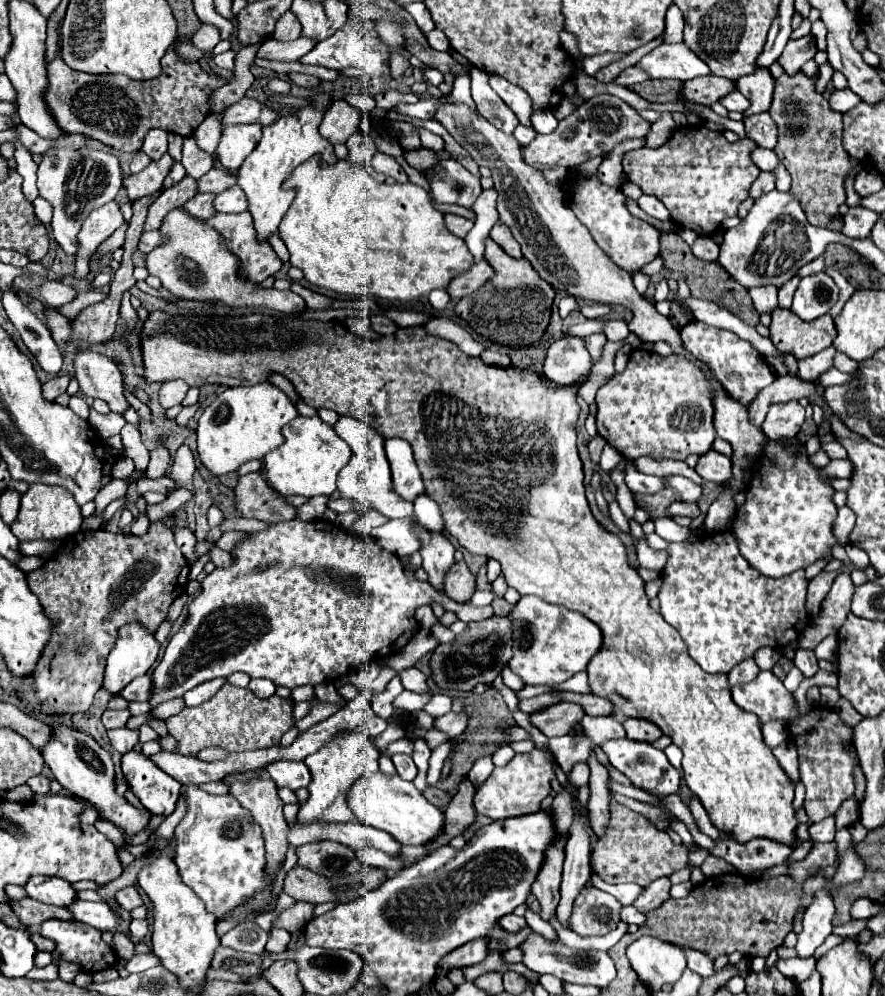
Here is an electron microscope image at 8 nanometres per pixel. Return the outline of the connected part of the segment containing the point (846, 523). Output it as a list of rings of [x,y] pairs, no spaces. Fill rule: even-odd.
[[[840,507],[838,509],[838,519],[834,521],[834,533],[838,535],[838,543],[846,545],[848,543],[848,535],[854,527],[854,513],[848,507]]]

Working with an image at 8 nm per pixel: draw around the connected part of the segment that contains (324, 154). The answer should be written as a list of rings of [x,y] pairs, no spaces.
[[[318,95],[318,97],[310,97],[312,101],[320,103],[322,109],[300,109],[294,115],[284,115],[280,117],[274,125],[264,127],[264,135],[260,139],[260,143],[254,147],[254,151],[246,157],[246,161],[242,163],[242,167],[236,171],[236,179],[238,179],[238,187],[246,193],[248,199],[248,211],[254,217],[254,231],[256,231],[256,239],[260,243],[266,243],[270,235],[278,233],[278,225],[282,221],[282,215],[288,211],[294,193],[282,189],[282,183],[292,175],[292,171],[308,161],[314,155],[320,155],[326,163],[336,163],[336,155],[332,145],[318,133],[318,123],[322,121],[324,115],[324,107],[330,105],[330,97],[328,95]]]

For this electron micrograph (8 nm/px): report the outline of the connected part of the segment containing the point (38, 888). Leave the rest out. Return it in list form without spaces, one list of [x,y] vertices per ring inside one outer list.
[[[38,875],[38,877],[30,879],[24,889],[26,889],[28,897],[32,897],[40,903],[46,903],[46,905],[54,905],[54,907],[70,907],[70,903],[74,903],[78,899],[76,889],[60,877]]]

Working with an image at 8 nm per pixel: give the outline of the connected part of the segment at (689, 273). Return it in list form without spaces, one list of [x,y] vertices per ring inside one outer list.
[[[662,233],[660,243],[662,243],[660,255],[664,259],[664,267],[668,271],[676,271],[676,273],[682,273],[686,277],[686,283],[690,287],[692,297],[716,303],[716,305],[728,309],[730,313],[734,313],[736,317],[740,317],[744,323],[752,325],[752,327],[756,327],[760,323],[760,315],[758,315],[758,311],[754,311],[748,289],[744,289],[740,283],[734,283],[734,279],[730,279],[730,275],[726,273],[724,267],[720,267],[720,263],[716,263],[716,261],[710,263],[710,261],[696,259],[690,251],[690,245],[686,245],[676,233]]]

